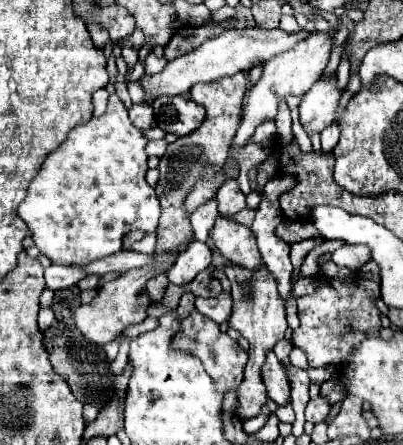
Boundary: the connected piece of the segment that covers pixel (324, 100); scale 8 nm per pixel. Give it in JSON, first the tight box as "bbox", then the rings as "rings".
{"bbox":[299,78,341,132],"rings":[[[319,78],[303,96],[299,106],[303,128],[323,132],[335,122],[339,100],[341,90],[337,86],[337,78]]]}

